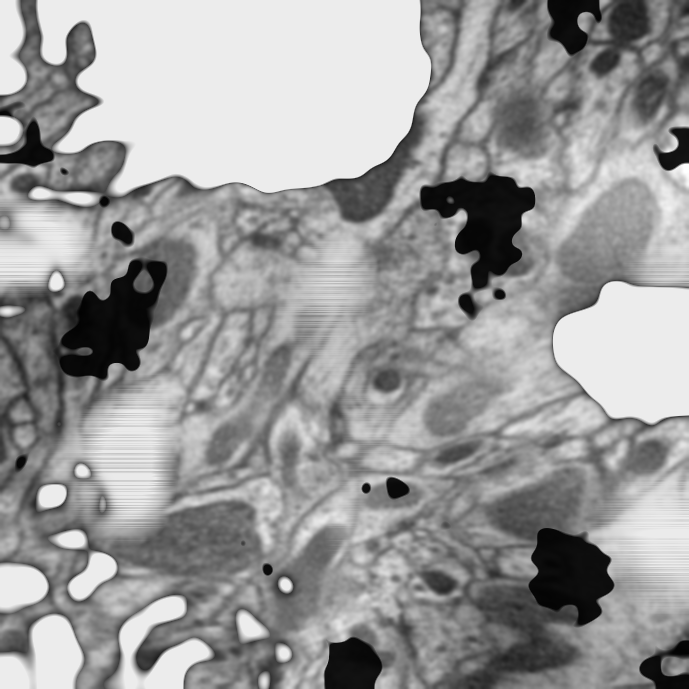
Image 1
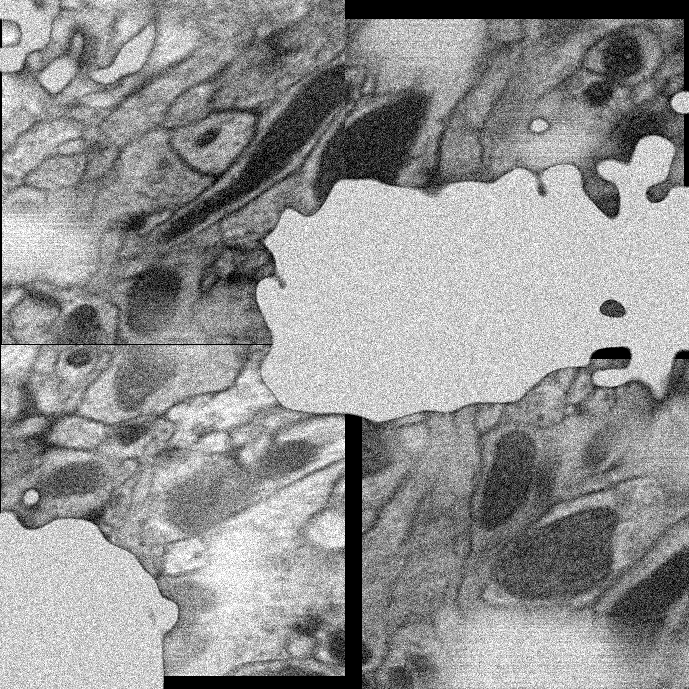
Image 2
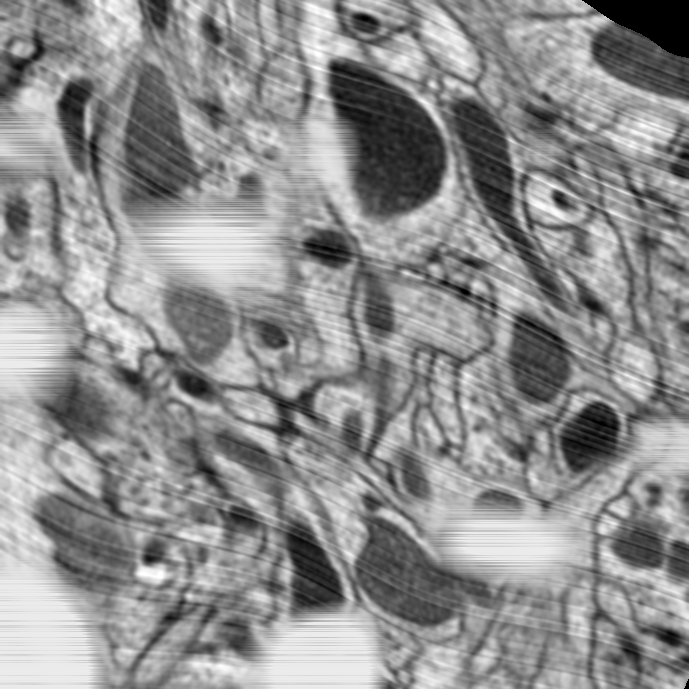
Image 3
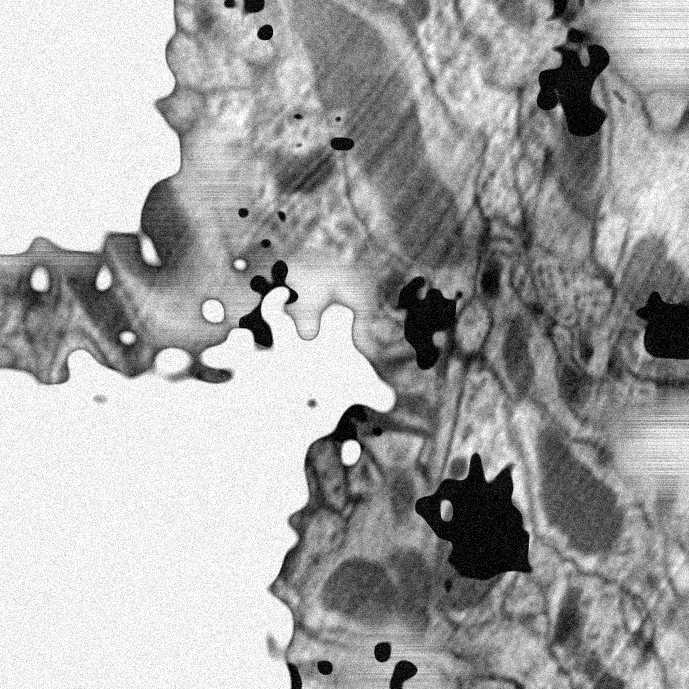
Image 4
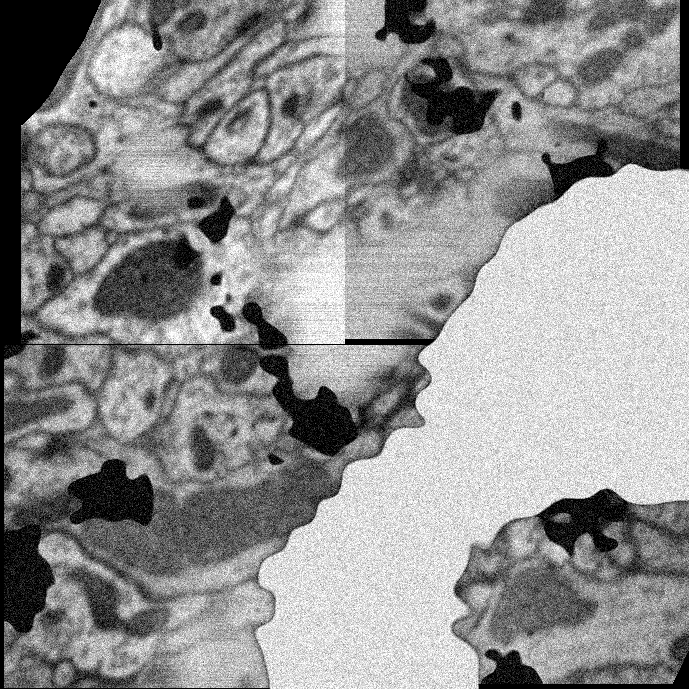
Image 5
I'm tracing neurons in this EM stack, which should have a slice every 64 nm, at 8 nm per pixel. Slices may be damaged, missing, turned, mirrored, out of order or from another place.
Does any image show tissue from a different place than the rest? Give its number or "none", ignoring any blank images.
none

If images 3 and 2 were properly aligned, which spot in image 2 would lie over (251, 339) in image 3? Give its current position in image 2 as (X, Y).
(99, 367)

